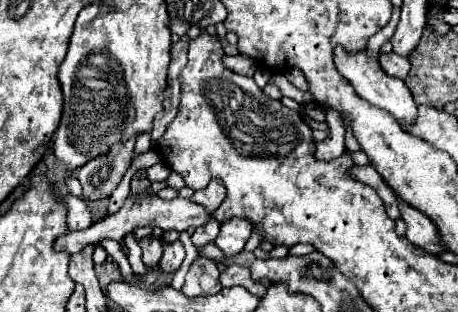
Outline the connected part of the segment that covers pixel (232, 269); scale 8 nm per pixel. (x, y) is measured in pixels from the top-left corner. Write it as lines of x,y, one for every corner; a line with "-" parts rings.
229,266
229,268
225,268
225,272
221,272
221,276
219,276
219,282
221,282
223,288
243,286
253,294
259,294
259,296
265,294
265,286
253,282
251,280
251,272
245,266

